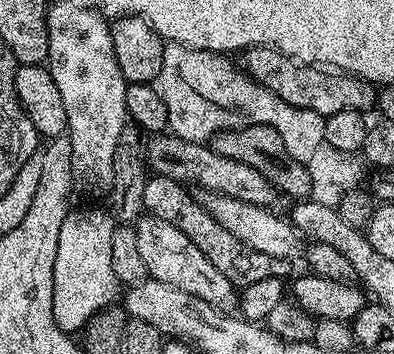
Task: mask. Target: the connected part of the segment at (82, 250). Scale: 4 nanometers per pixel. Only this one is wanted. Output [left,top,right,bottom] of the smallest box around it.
[52,208,120,335]

